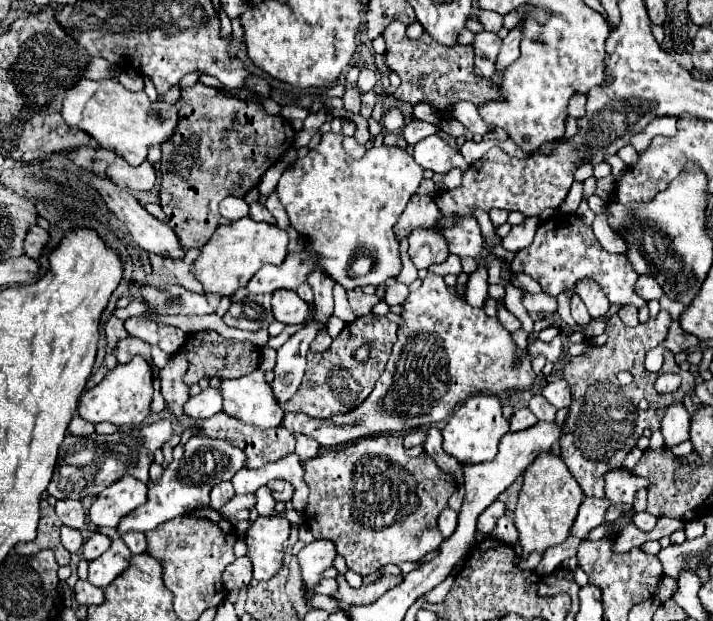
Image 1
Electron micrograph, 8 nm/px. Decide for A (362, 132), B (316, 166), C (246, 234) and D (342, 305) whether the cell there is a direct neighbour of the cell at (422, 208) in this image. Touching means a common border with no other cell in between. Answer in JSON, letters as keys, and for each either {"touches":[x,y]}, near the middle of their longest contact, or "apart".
{"A":"apart","B":{"touches":[399,216]},"C":"apart","D":"apart"}

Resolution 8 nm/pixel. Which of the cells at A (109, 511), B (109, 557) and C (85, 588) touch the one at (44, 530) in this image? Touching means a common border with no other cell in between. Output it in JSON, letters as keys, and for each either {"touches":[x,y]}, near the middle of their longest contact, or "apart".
{"A":"apart","B":"apart","C":"apart"}

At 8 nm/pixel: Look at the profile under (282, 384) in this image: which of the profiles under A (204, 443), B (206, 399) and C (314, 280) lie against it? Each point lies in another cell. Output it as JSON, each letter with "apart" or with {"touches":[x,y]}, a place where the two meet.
{"A":"apart","B":"apart","C":{"touches":[318,321]}}

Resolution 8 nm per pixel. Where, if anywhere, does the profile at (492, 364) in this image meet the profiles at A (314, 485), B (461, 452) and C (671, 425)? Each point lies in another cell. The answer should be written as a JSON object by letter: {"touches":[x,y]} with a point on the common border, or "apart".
{"A":{"touches":[364,437]},"B":{"touches":[471,396]},"C":"apart"}

